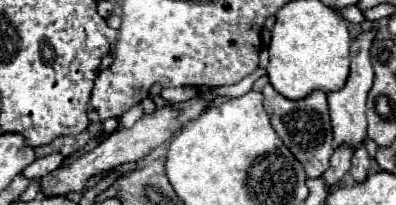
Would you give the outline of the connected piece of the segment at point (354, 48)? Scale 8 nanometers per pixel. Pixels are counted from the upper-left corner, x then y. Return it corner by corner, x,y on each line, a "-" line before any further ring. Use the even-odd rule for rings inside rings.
372,27
370,31
360,33
352,45
350,45
350,57
352,57
352,65
350,65
350,75
348,81
342,89
328,93
328,105
330,105
330,119
332,119
332,129
334,129
334,147
338,145
350,145
350,147
358,147
362,143
362,139
366,137
366,97
368,91
372,87
372,79
374,79
374,71
370,65
370,47
376,39
378,29

